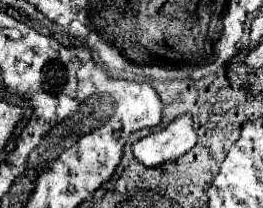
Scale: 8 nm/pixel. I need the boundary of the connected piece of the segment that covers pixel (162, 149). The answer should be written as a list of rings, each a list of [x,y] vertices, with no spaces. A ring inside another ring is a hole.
[[[180,115],[162,131],[150,133],[132,145],[138,161],[146,167],[158,167],[166,161],[178,159],[196,145],[196,131],[192,129],[192,117]]]

